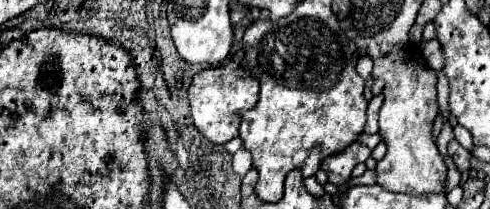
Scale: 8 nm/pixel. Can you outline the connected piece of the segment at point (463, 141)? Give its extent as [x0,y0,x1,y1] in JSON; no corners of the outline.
[453,125,473,151]

